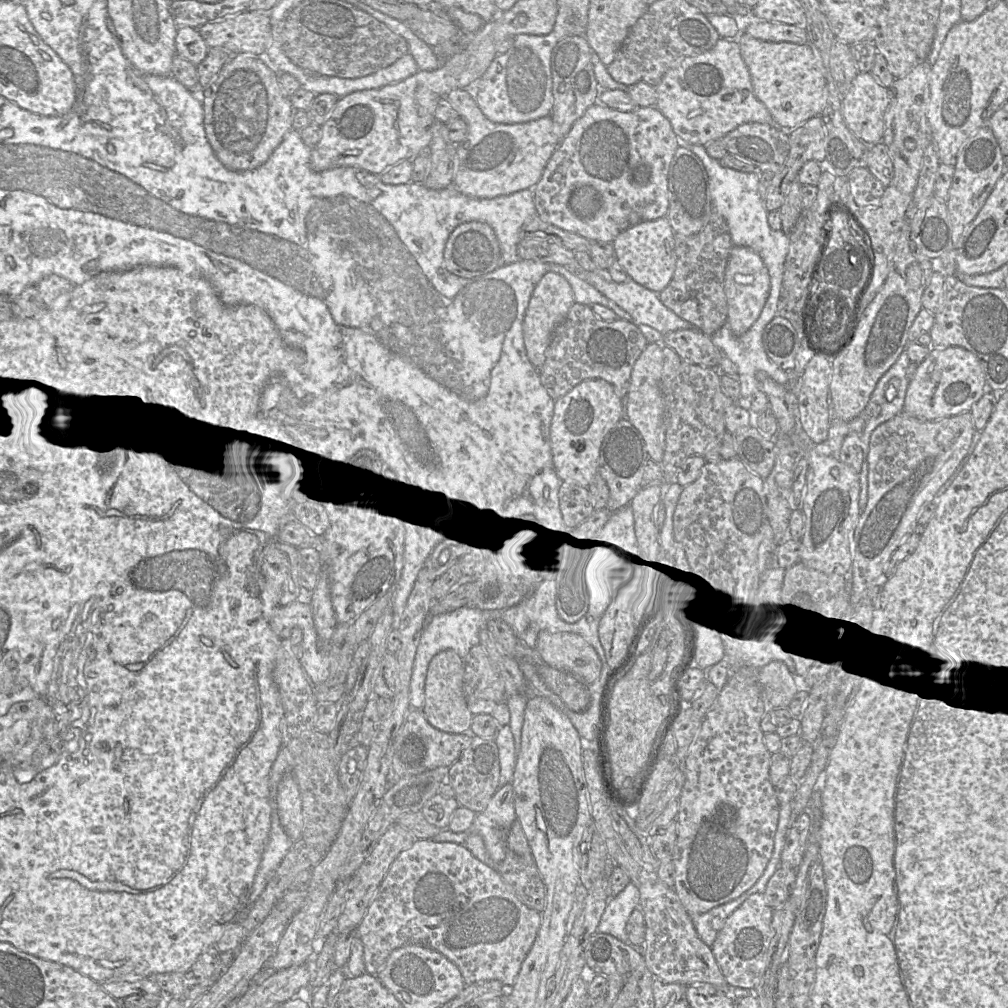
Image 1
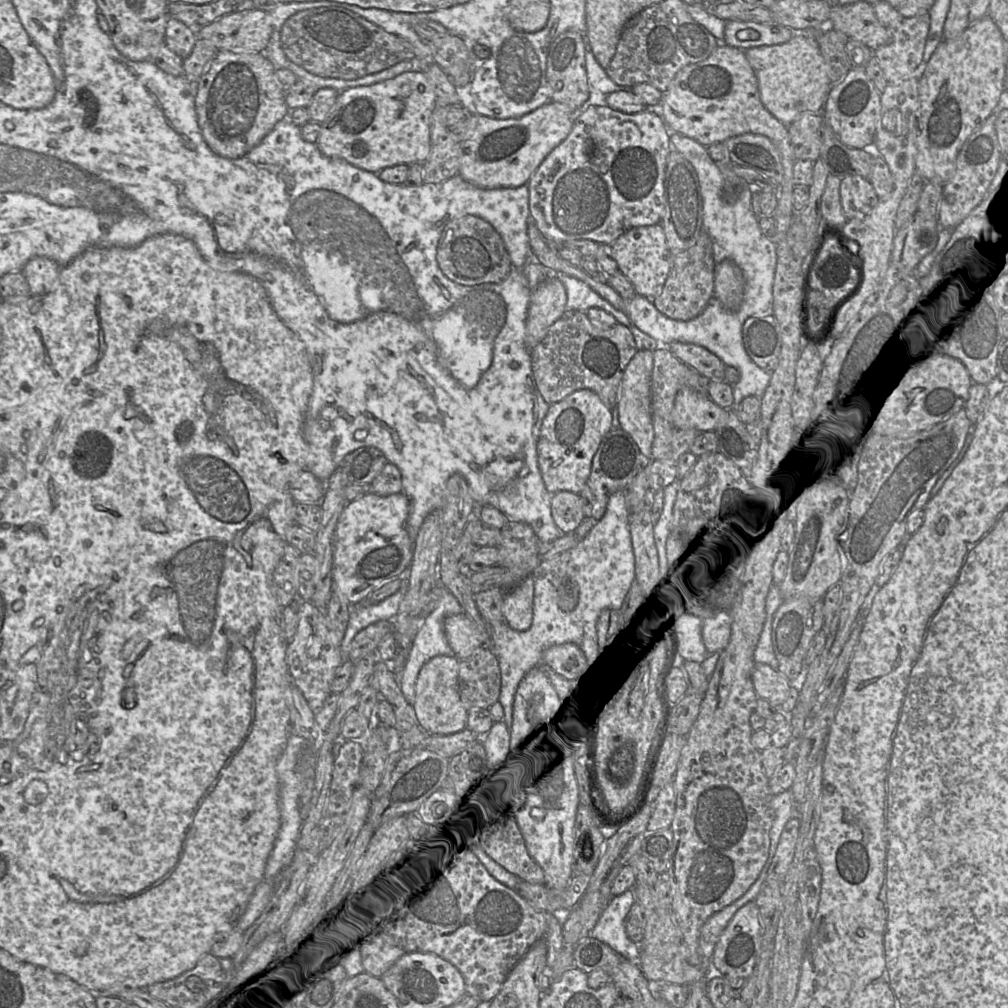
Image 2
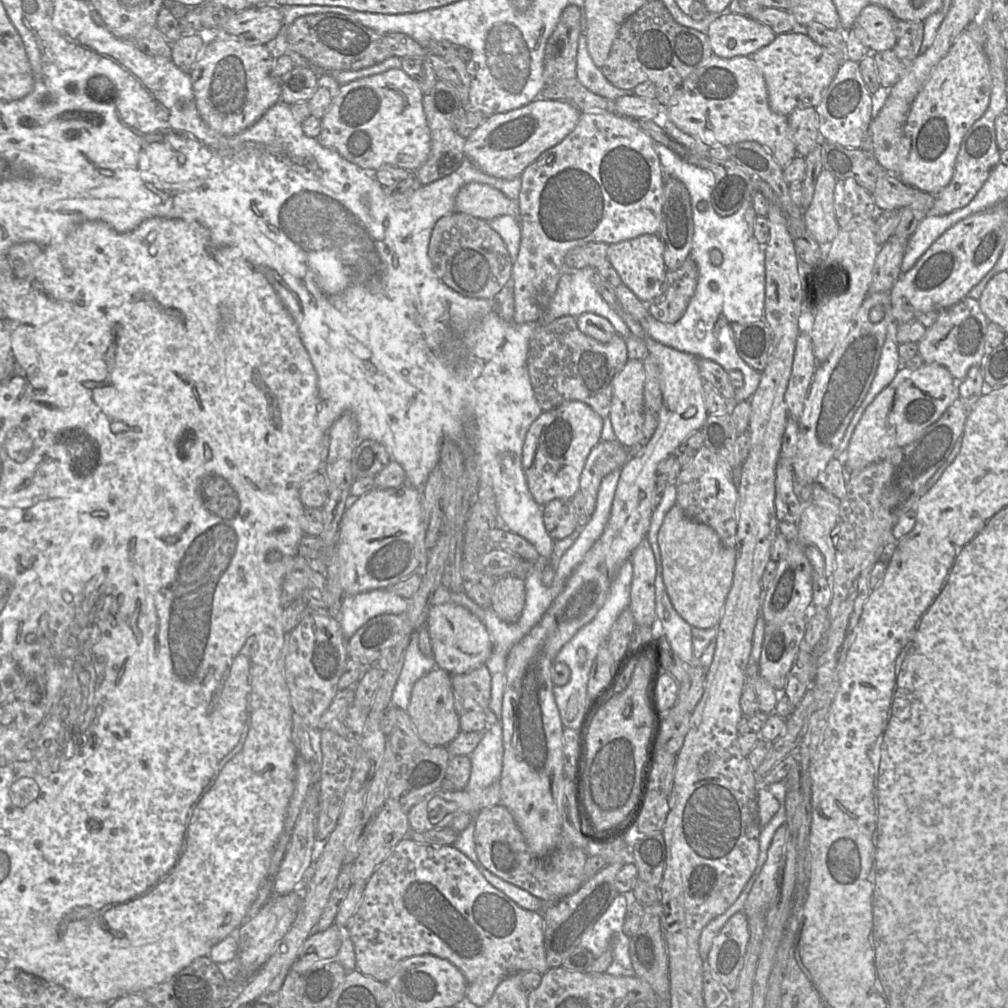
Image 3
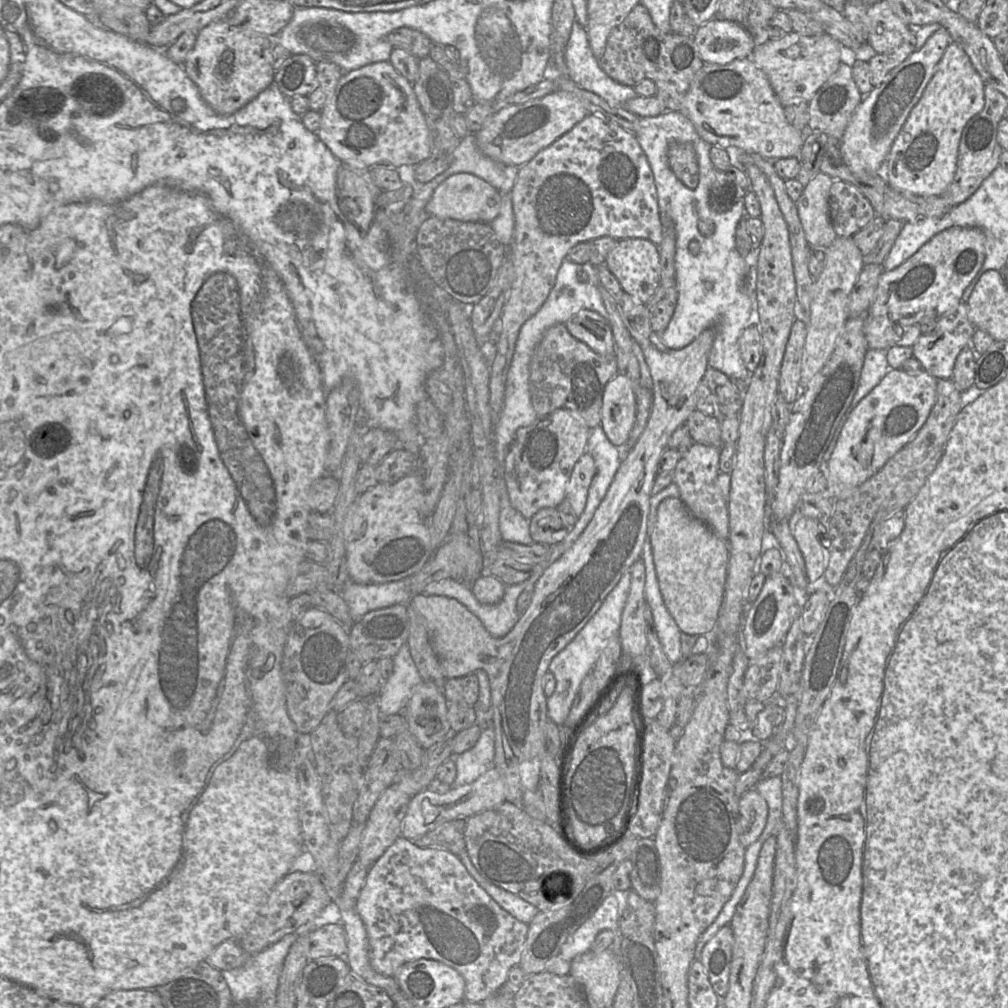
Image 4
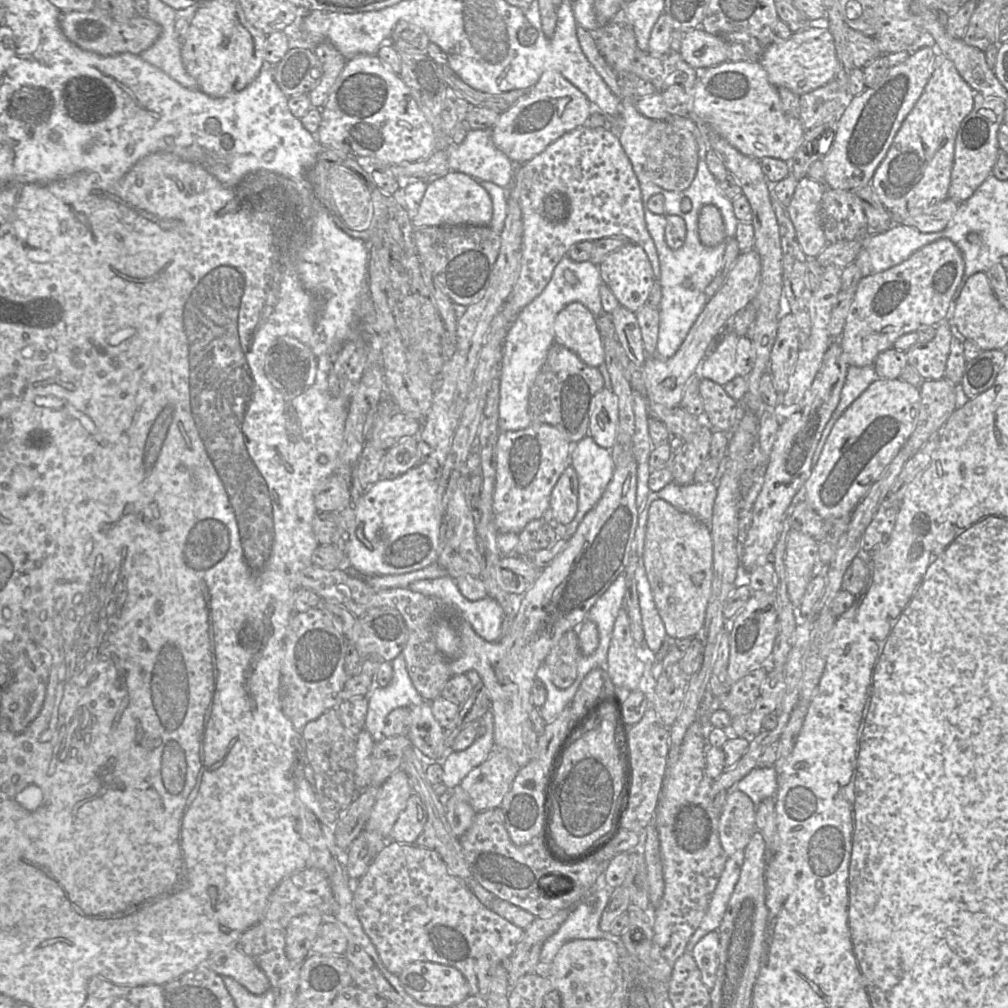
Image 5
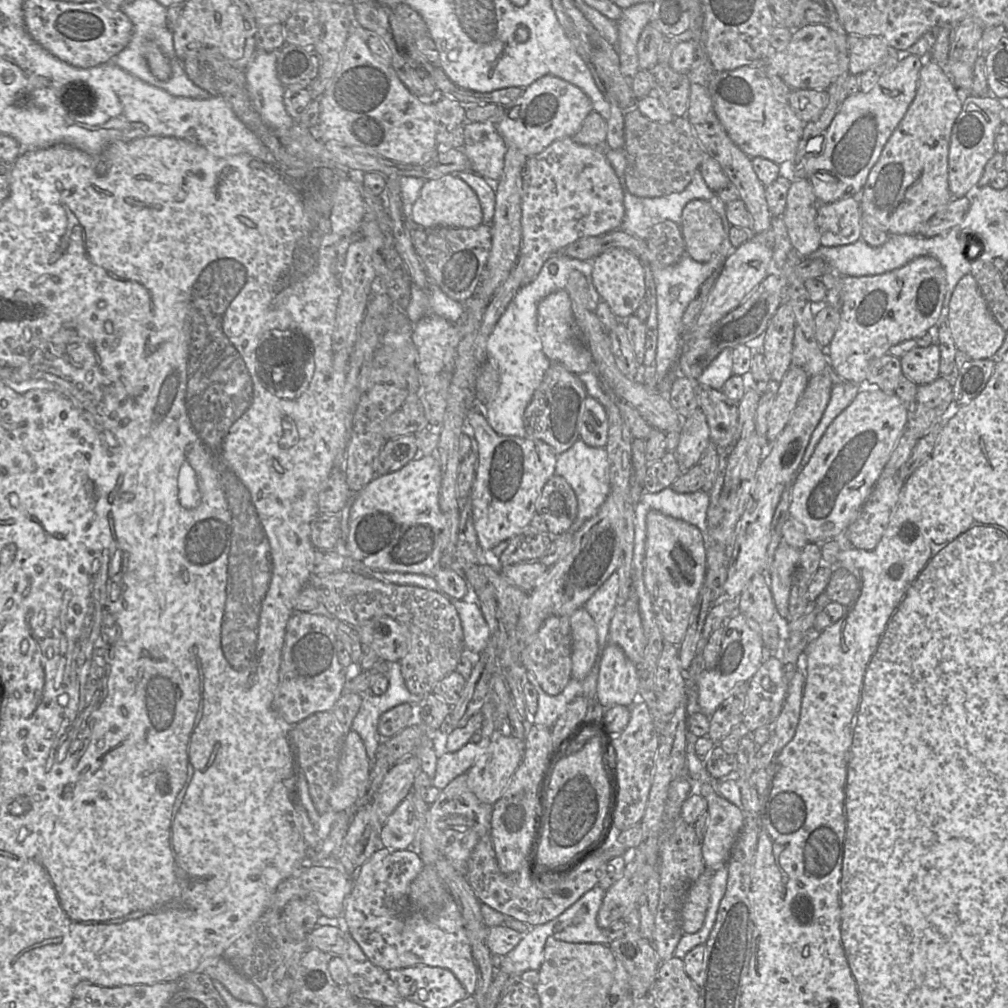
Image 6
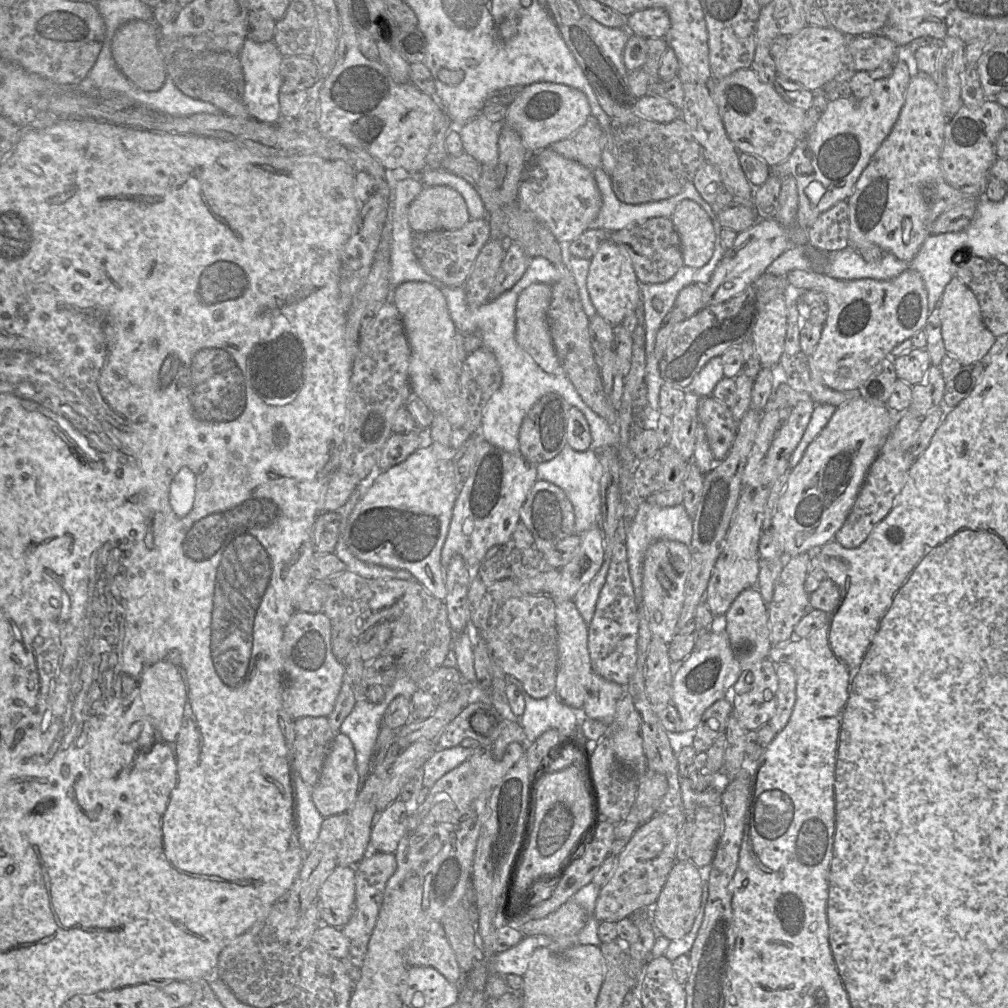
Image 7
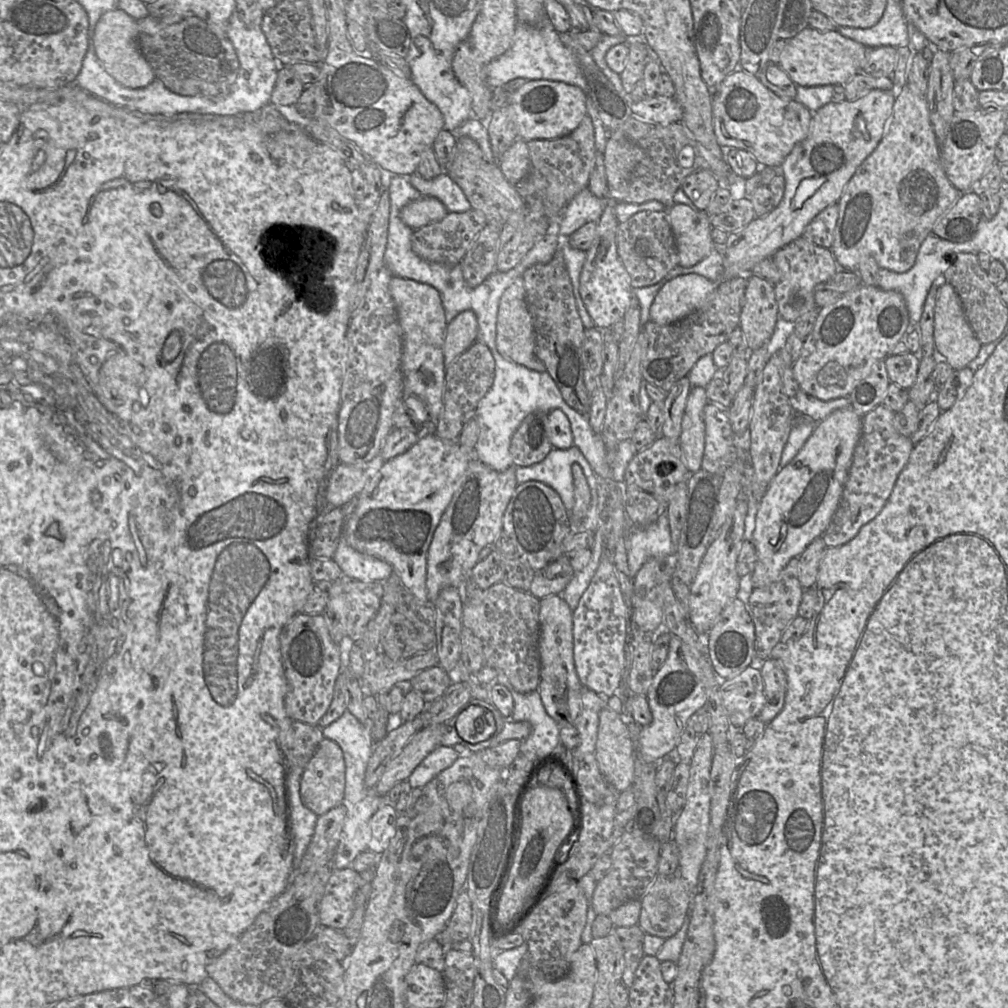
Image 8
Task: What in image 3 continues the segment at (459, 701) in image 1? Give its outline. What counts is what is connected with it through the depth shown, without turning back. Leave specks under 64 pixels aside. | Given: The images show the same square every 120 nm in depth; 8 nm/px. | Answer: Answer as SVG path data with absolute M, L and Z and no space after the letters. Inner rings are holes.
M439 667L421 677L414 685L407 713L420 740L430 746L447 746L460 732L460 714L454 707L452 675Z

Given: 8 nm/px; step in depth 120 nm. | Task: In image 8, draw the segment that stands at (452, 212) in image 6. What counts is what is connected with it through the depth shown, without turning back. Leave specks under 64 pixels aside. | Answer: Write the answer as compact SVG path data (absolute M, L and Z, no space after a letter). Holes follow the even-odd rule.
M423 196L408 203L401 210L400 216L407 226L417 230L442 220L448 213L445 205L439 199Z

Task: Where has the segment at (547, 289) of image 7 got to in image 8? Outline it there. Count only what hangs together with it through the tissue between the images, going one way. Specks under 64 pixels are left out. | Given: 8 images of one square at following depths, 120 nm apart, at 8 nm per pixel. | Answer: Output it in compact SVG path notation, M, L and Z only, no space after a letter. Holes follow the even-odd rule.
M518 278L503 293L497 315L496 348L506 359L537 372L546 372L545 365L535 354L535 332L525 298L524 282Z

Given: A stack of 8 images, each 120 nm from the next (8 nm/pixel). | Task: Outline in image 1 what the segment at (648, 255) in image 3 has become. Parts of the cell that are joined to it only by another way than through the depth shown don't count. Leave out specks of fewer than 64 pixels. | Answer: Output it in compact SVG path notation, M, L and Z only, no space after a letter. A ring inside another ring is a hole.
M666 216L641 221L620 233L612 243L616 260L630 279L656 293L670 284L676 269L676 239Z

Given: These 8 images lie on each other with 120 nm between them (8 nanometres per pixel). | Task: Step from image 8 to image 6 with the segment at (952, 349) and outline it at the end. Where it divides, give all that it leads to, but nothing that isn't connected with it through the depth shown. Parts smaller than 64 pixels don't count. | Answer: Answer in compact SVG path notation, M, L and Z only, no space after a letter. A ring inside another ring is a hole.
M971 274L964 275L952 292L948 305L947 324L956 348L968 354L971 359L993 358L1007 334L992 316Z

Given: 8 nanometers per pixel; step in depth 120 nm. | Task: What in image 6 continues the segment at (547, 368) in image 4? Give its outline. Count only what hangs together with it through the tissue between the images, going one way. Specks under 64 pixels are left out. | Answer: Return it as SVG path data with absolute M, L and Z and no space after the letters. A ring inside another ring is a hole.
M551 363L541 384L524 412L524 427L527 437L545 442L560 455L578 440L578 415L582 402L588 397L579 376L558 363Z

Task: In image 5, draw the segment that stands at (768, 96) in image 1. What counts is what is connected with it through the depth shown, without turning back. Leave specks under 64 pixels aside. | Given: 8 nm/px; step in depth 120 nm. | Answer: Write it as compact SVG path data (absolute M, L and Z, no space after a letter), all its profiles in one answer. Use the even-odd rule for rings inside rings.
M827 17L821 23L811 23L811 26L794 32L785 42L771 43L759 63L774 87L788 88L799 96L834 80L838 71L838 59L834 38L828 29Z

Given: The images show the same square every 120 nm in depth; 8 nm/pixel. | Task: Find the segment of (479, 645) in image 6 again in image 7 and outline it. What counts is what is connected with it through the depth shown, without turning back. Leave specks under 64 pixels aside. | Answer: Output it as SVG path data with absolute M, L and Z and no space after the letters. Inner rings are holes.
M469 623L465 631L459 635L455 635L452 651L456 658L456 668L462 675L465 682L476 682L476 675L474 670L473 659L473 645L478 642L480 633L478 629L471 623Z

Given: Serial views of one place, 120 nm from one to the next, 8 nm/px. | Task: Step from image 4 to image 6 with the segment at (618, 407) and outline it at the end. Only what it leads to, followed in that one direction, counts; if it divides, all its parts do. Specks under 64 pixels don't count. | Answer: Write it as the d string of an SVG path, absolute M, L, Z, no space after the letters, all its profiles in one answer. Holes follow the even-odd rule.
M587 397L581 404L578 415L580 440L587 446L605 448L608 438L608 418L603 405L593 397Z

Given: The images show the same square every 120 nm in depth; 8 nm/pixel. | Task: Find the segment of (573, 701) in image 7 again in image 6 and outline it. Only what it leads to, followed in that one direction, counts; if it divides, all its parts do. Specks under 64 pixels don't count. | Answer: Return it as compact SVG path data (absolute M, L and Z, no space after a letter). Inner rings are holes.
M580 607L569 616L572 633L571 677L584 679L599 659L600 650L596 626L585 607Z

